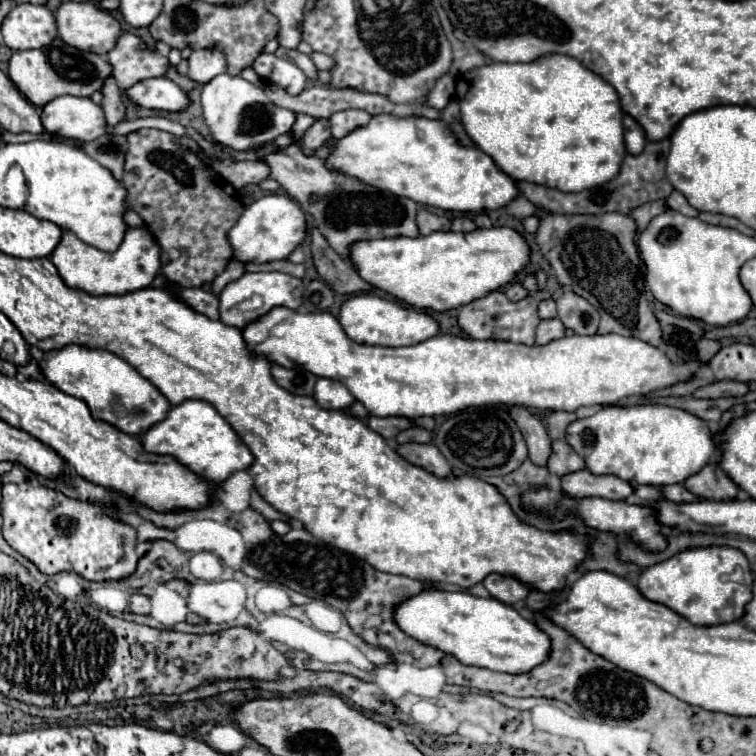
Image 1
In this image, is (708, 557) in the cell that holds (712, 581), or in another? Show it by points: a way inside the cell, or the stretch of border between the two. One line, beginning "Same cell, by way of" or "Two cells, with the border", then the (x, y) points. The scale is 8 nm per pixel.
Same cell, by way of (707, 569)

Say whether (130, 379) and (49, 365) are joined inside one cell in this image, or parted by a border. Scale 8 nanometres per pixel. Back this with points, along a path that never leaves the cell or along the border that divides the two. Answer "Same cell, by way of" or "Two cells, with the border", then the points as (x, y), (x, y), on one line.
Same cell, by way of (98, 368)

